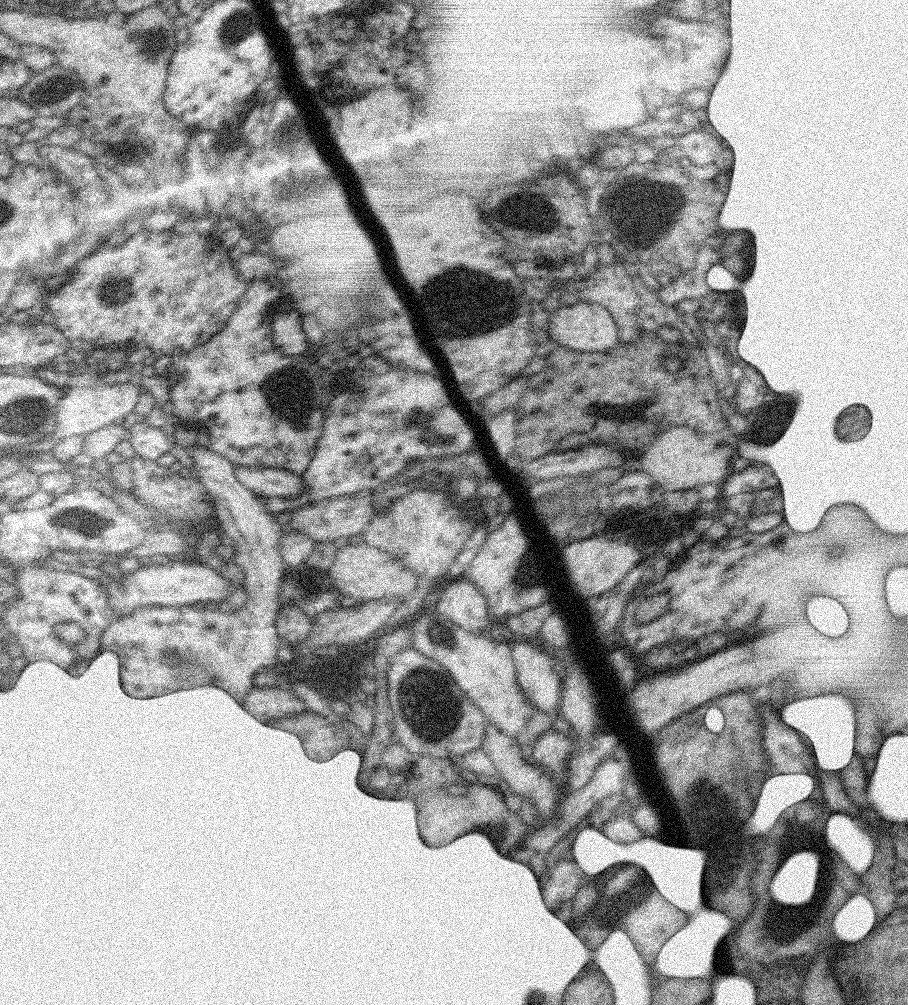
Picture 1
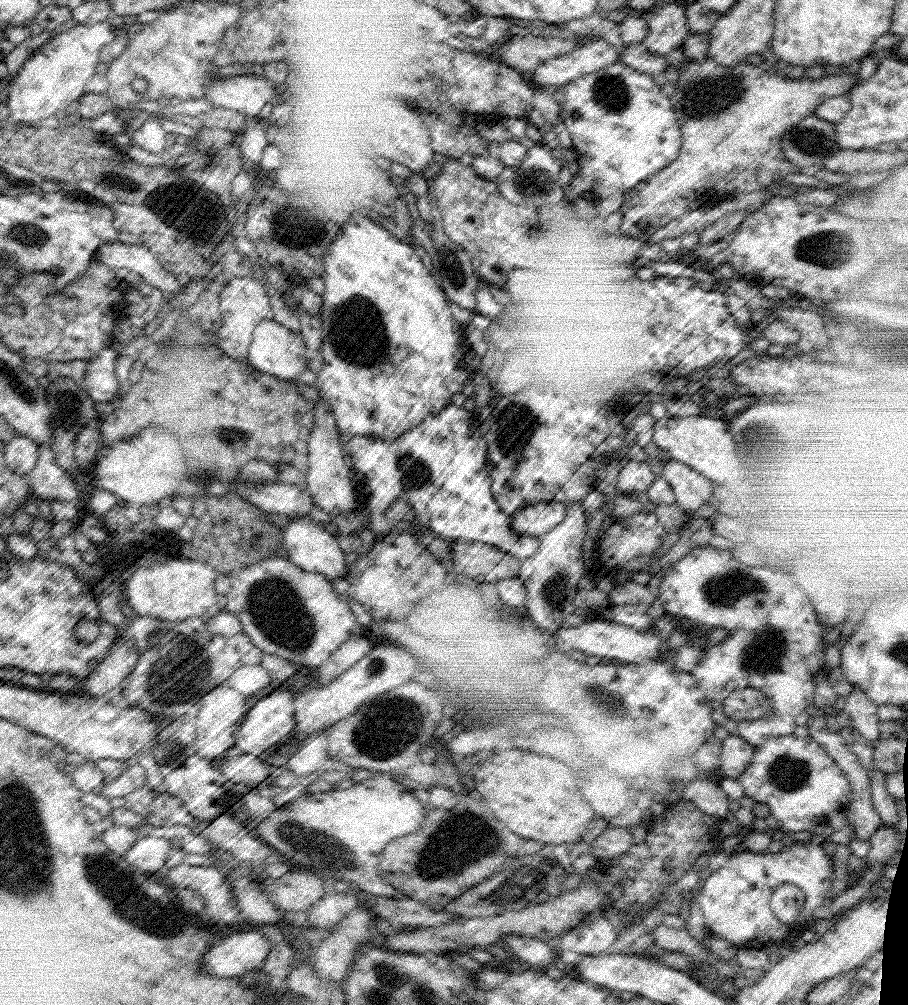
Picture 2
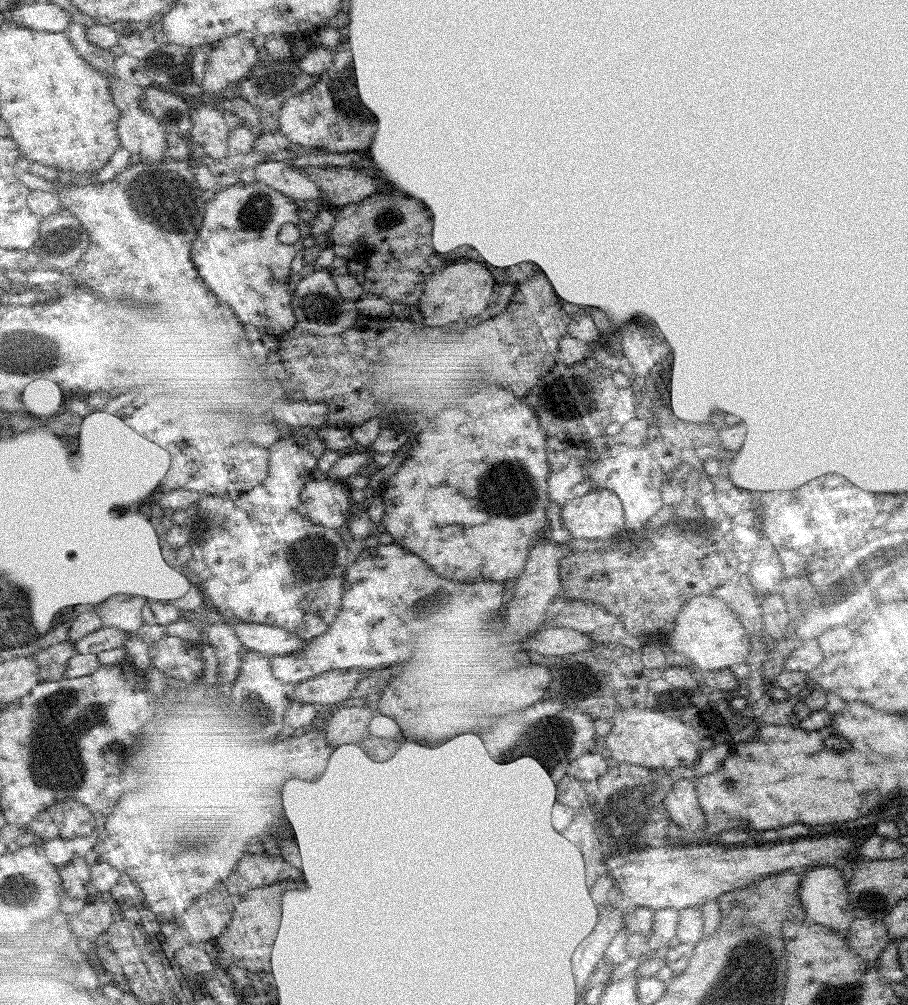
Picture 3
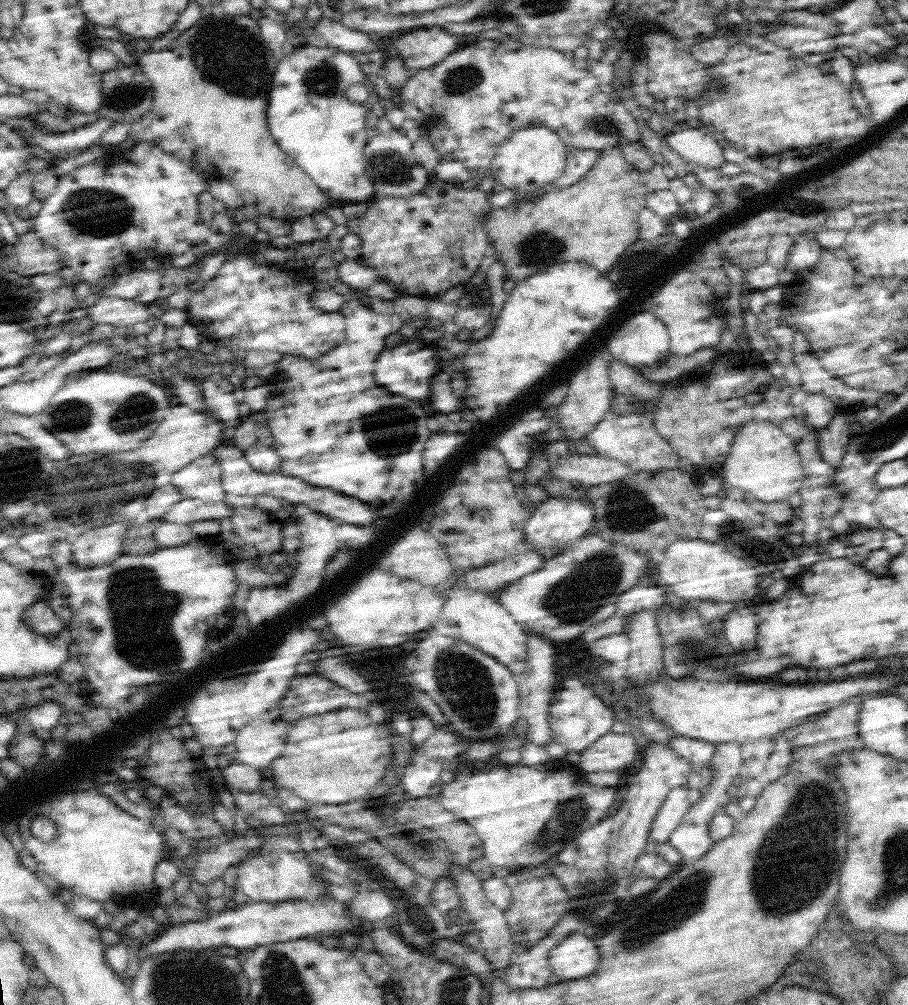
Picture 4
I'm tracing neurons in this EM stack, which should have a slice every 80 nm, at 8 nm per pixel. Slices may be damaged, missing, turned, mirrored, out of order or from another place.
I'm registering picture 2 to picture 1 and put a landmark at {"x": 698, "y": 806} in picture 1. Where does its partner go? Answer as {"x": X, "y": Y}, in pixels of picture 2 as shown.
{"x": 16, "y": 804}

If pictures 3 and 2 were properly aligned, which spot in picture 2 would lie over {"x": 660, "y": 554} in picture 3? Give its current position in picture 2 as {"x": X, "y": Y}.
{"x": 214, "y": 383}

